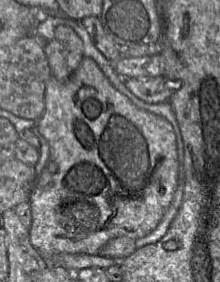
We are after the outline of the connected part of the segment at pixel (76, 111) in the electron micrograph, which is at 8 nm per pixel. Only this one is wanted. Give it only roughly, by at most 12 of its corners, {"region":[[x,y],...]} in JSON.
{"region":[[93,59],[49,77],[30,195],[45,260],[158,226],[174,128]]}

